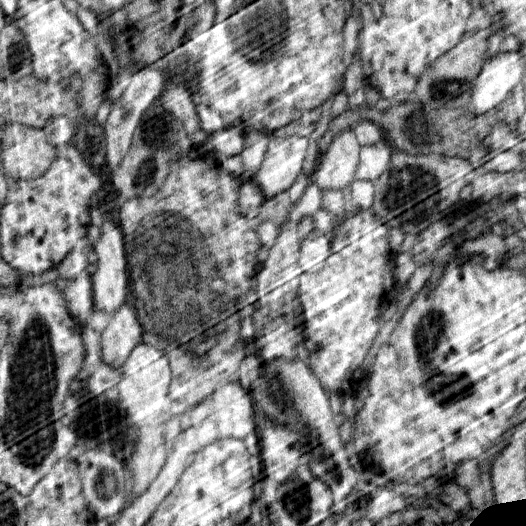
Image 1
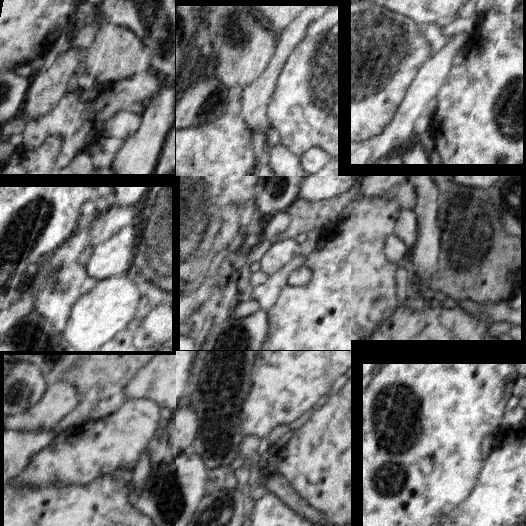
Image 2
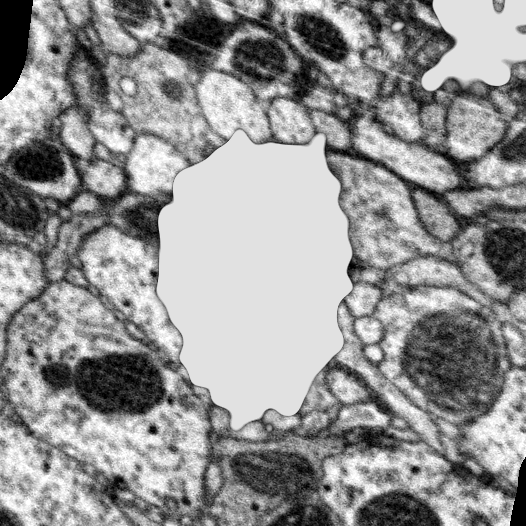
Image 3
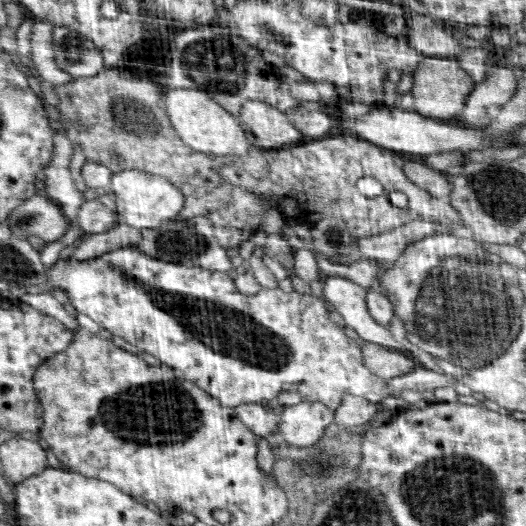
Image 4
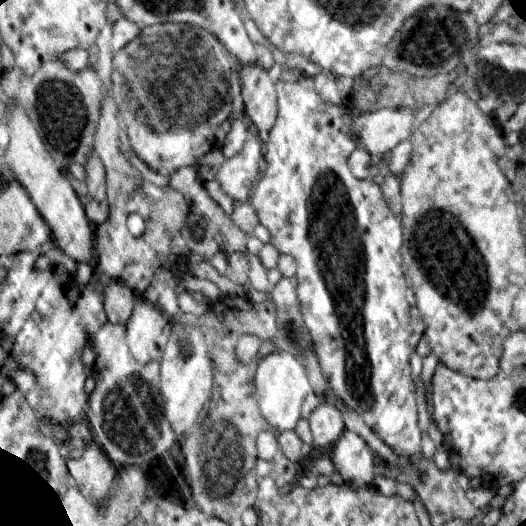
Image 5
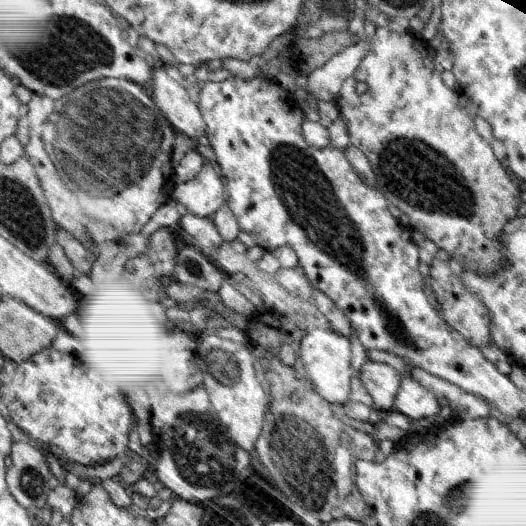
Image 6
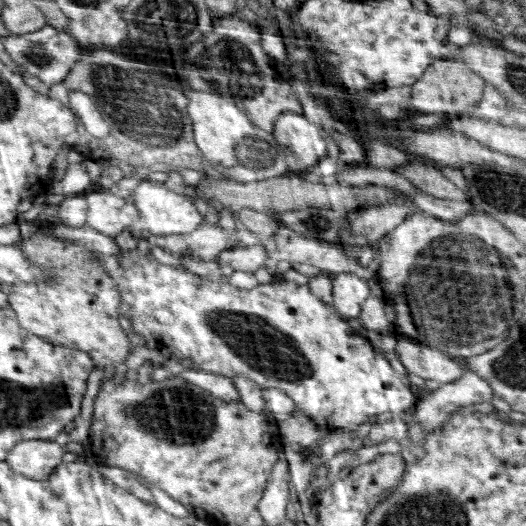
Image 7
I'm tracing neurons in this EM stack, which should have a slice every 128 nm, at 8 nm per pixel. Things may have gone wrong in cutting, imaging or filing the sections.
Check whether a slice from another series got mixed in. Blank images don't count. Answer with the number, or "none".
none

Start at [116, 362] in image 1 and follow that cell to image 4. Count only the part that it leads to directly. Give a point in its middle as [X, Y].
[267, 128]

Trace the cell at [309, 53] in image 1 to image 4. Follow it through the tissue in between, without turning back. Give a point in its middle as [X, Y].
[457, 302]

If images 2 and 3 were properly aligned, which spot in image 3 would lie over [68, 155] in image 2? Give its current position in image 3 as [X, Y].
[372, 70]

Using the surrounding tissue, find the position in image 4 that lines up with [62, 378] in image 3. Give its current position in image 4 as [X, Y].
[95, 422]

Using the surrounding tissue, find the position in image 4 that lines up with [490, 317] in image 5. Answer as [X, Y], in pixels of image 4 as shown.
[83, 412]

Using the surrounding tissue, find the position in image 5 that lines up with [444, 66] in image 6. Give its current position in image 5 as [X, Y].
[510, 158]

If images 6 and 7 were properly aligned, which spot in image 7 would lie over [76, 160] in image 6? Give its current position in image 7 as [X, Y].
[476, 264]

